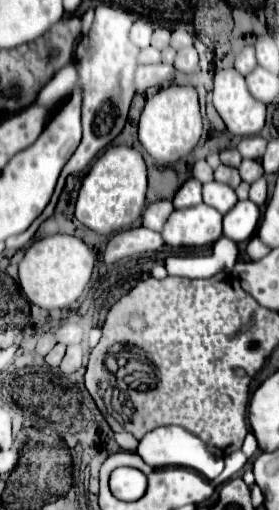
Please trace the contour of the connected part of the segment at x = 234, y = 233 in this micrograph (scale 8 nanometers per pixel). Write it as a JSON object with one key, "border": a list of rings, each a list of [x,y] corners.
{"border":[[[251,200],[237,202],[223,216],[223,236],[233,242],[245,242],[255,234],[259,218],[261,218],[261,212]]]}

